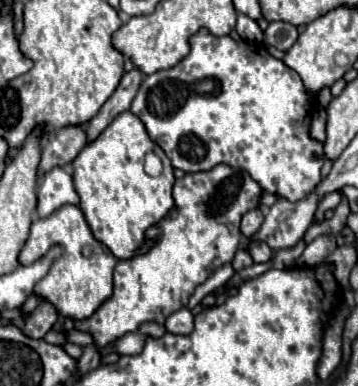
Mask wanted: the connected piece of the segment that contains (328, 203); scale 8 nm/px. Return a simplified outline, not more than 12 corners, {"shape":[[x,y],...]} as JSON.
{"shape":[[339,193],[325,195],[318,205],[315,220],[324,221],[325,211],[335,209],[341,201]]}

